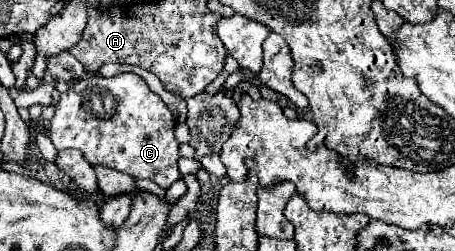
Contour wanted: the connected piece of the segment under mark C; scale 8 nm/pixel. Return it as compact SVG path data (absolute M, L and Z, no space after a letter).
M131 72L113 78L93 76L79 80L61 94L47 134L57 150L77 148L89 164L103 164L133 178L149 178L165 190L181 178L175 116L165 102L149 90L147 82Z

